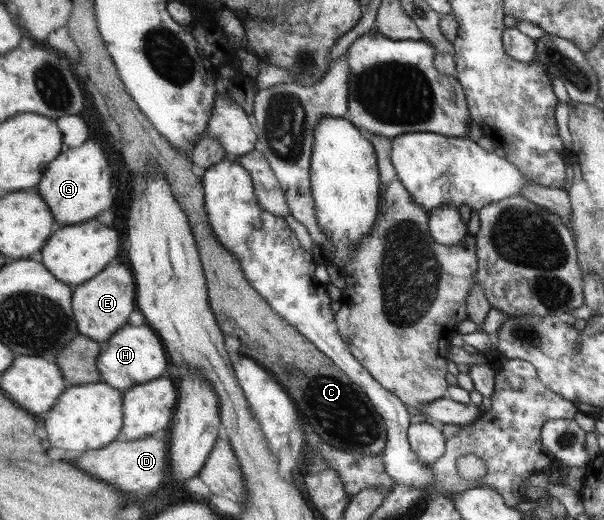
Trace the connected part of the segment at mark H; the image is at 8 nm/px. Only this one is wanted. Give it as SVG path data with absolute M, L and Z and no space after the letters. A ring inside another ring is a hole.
M146 322L140 326L126 324L103 345L97 356L97 369L103 382L125 392L135 385L160 378L168 368L168 357L164 341L150 325Z

